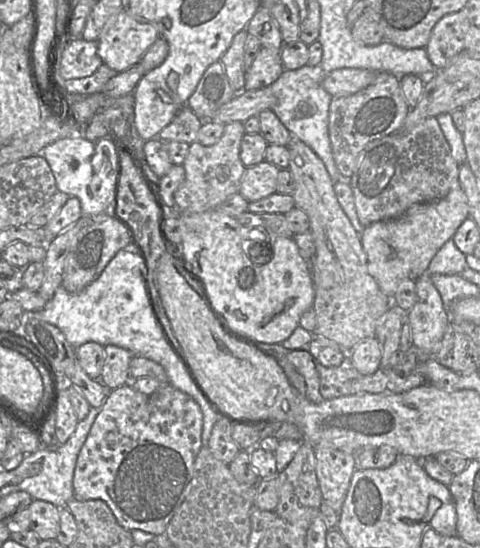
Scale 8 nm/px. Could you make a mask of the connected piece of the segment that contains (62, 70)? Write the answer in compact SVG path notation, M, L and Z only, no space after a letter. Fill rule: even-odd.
M81 37L66 42L60 56L56 56L54 74L64 80L92 75L103 63L97 54L97 43Z

